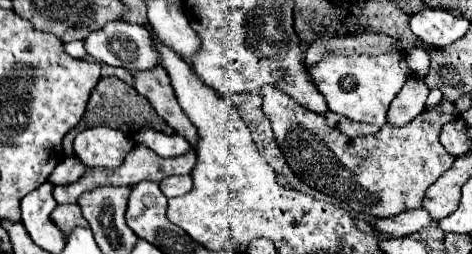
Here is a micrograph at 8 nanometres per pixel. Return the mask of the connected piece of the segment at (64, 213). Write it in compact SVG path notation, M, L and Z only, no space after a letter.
M59 204L53 210L53 222L57 222L57 226L61 226L65 234L69 234L73 226L87 226L81 208L77 204Z

